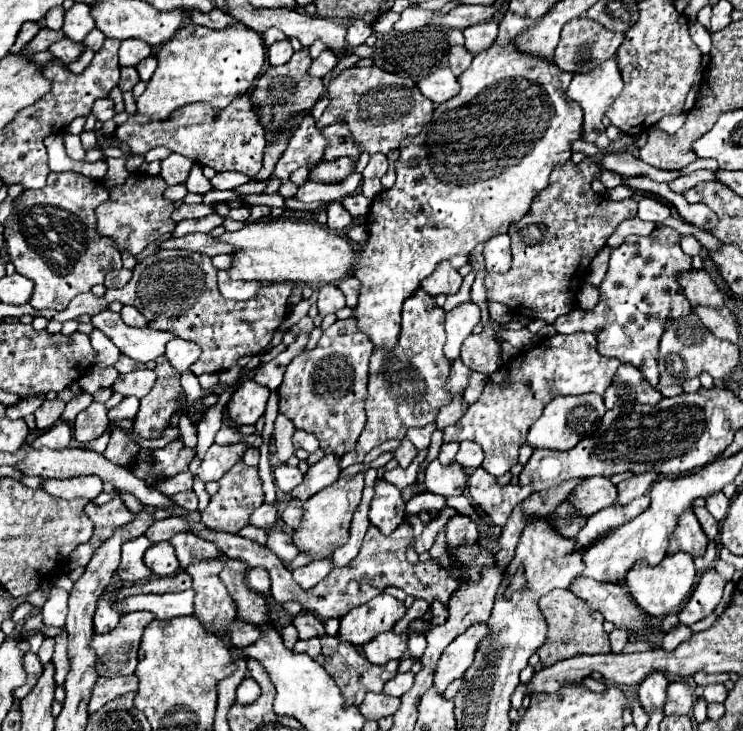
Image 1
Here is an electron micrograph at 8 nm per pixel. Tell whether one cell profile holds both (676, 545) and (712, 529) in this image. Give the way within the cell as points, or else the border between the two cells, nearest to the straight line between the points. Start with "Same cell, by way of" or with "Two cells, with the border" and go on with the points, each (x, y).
Two cells, with the border (693, 509), (709, 540)

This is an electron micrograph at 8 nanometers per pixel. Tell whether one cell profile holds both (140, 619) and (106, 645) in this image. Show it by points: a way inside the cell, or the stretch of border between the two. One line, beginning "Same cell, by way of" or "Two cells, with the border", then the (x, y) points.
Same cell, by way of (124, 634)

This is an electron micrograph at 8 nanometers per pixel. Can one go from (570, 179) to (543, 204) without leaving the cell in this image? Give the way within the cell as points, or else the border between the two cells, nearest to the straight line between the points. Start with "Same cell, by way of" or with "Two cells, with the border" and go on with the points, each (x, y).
Same cell, by way of (556, 189)

